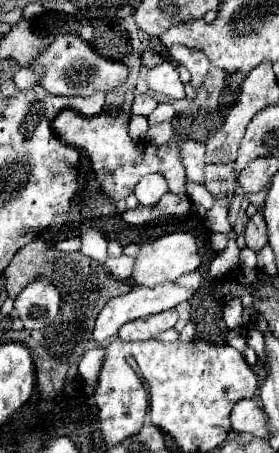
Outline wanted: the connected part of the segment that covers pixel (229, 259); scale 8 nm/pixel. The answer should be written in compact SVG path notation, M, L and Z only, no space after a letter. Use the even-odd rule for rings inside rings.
M233 229L229 231L229 243L227 247L213 259L213 263L209 265L209 275L211 279L217 279L217 277L223 277L227 275L235 265L237 265L237 259L239 259L239 247L235 245L235 233Z

